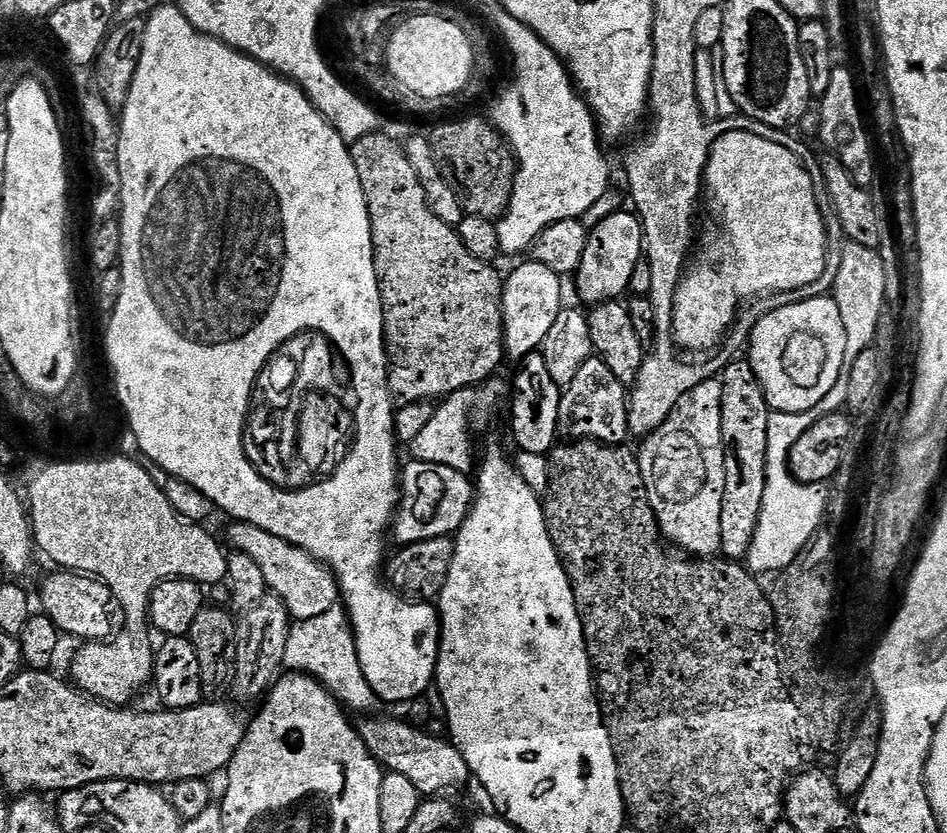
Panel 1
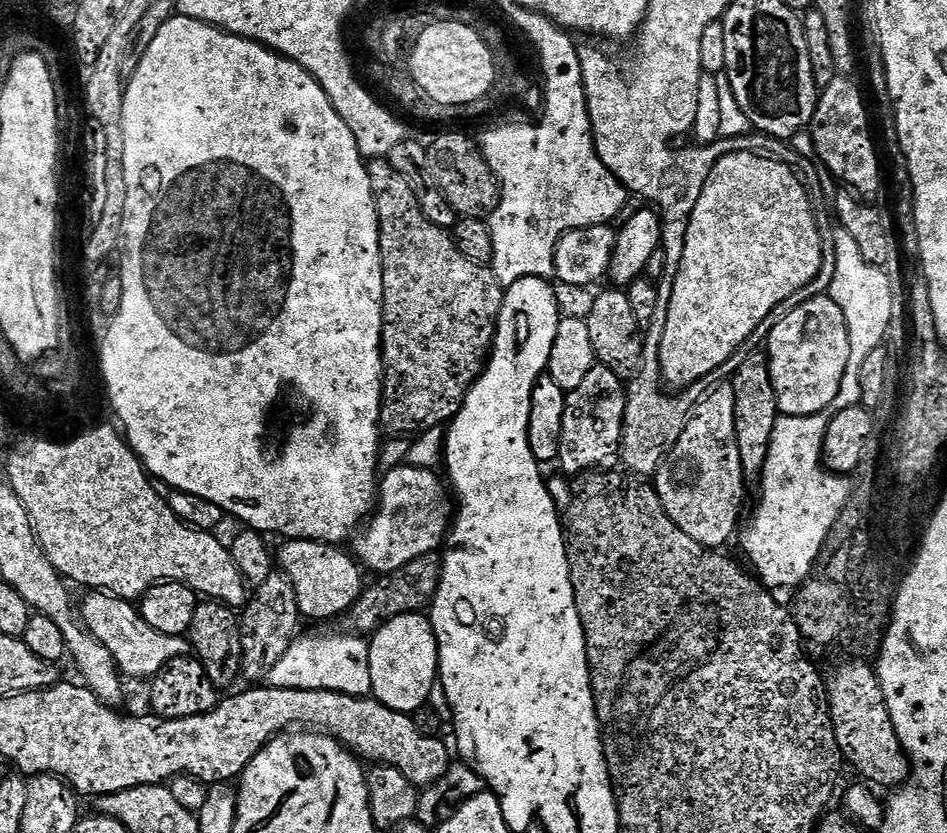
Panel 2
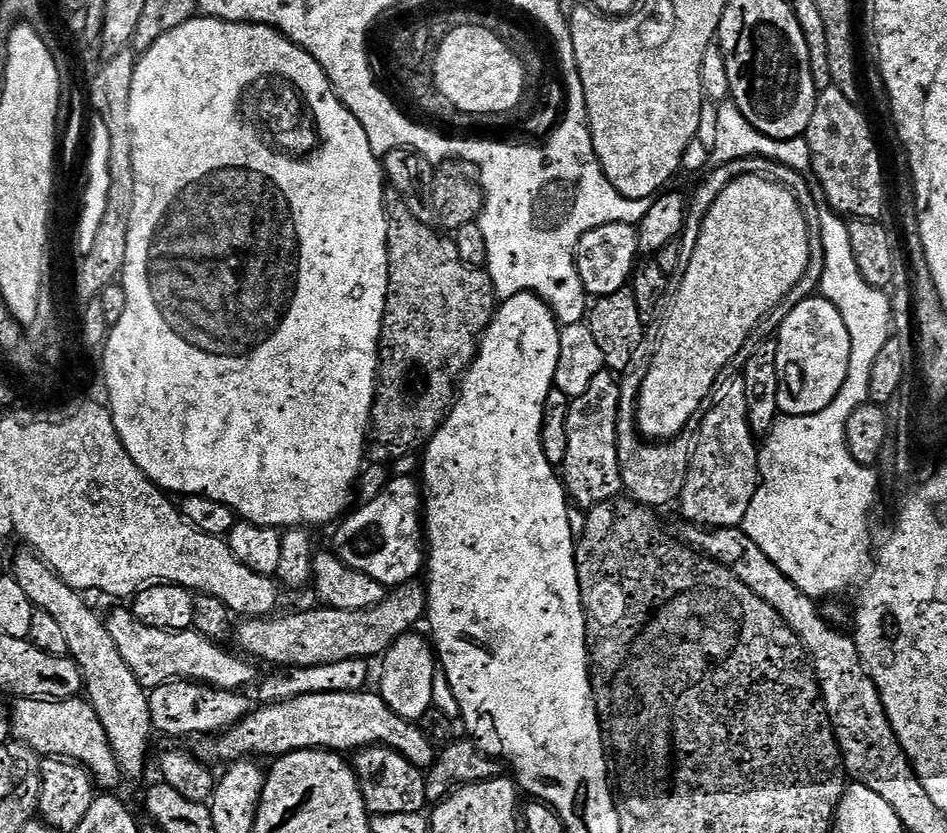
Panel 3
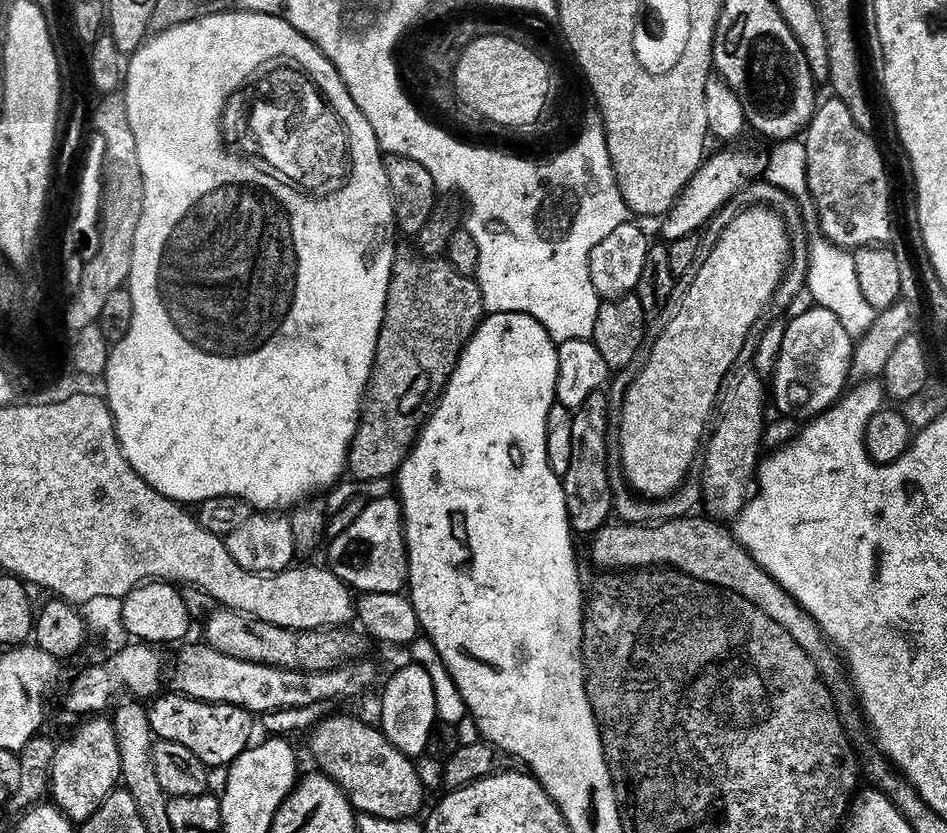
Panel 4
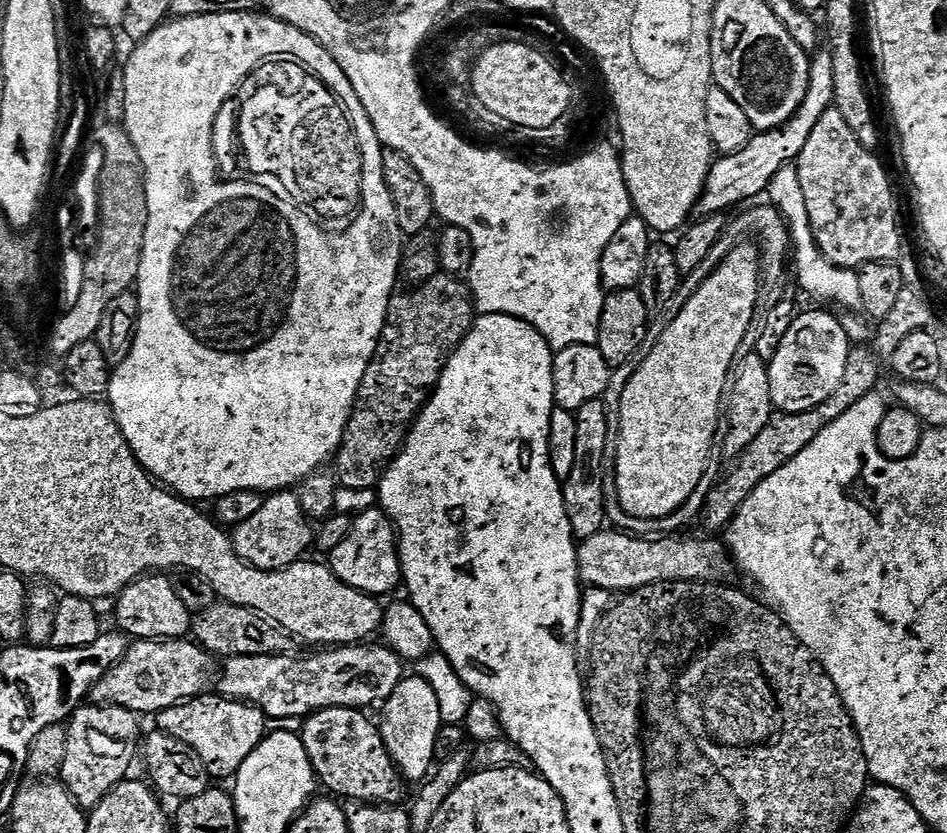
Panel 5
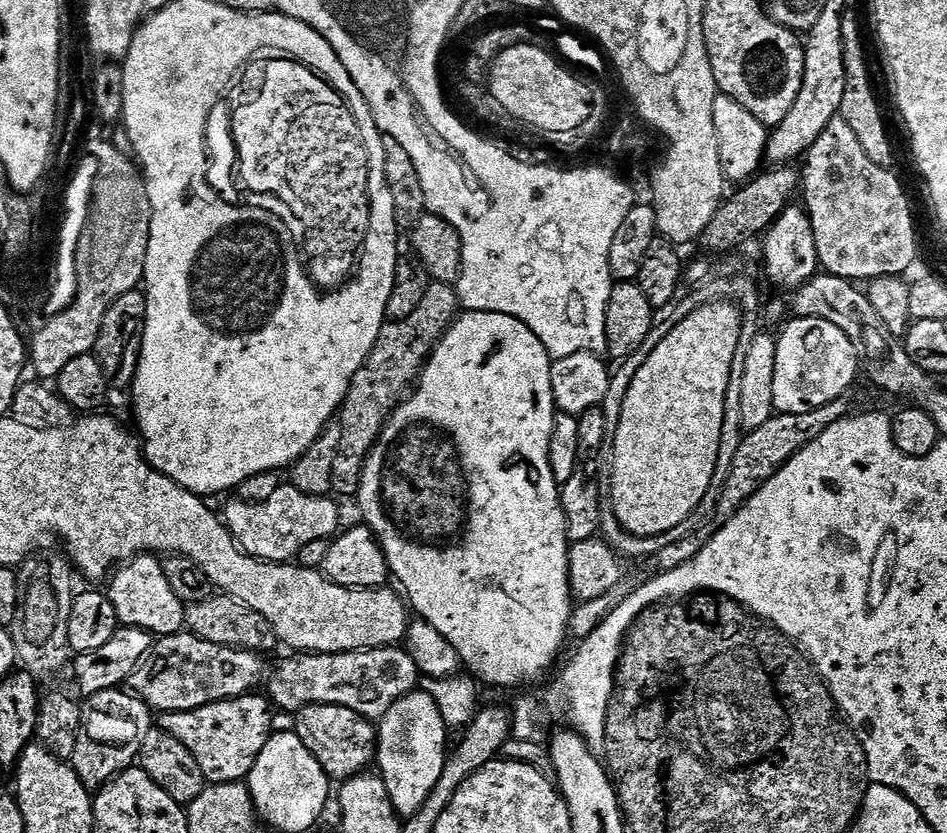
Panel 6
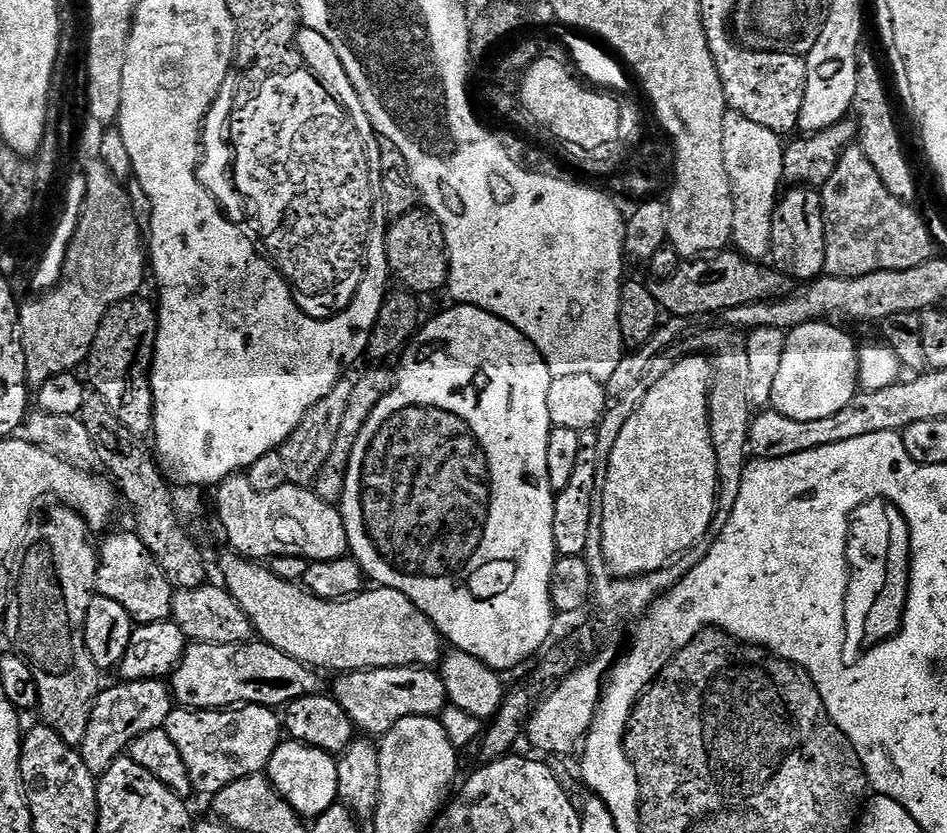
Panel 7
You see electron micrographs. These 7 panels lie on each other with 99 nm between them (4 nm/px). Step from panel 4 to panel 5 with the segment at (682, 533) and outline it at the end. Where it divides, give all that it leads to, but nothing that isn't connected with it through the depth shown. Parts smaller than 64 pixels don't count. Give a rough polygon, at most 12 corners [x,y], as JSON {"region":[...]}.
{"region":[[605,530],[579,541],[588,588],[627,594],[663,580],[720,582],[716,538],[639,540]]}

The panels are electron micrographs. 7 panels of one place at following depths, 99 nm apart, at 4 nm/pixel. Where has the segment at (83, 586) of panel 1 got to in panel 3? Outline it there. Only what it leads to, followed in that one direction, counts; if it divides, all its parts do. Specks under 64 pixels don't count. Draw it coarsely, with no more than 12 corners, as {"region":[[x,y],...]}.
{"region":[[131,607],[106,616],[146,690],[190,680],[244,690],[256,676],[201,632],[146,626]]}

